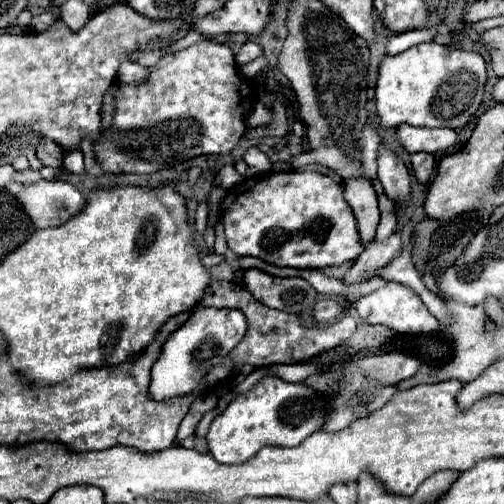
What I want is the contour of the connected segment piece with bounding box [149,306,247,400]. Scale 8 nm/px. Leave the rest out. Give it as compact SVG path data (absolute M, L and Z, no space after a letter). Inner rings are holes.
M195 308L193 316L179 326L163 344L163 352L151 370L151 398L153 400L167 400L181 394L193 392L201 378L211 370L215 364L223 362L223 358L243 340L247 332L247 318L239 310L229 308Z

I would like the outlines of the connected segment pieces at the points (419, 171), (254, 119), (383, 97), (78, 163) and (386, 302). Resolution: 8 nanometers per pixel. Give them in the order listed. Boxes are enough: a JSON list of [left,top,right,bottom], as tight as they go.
[[411,152,435,184],[247,104,271,128],[375,42,485,128],[63,148,85,174],[355,282,439,334]]

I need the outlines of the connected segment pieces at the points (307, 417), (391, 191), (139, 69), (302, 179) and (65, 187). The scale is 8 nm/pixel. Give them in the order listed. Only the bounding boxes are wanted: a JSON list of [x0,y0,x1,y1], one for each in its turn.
[[207,374,327,464],[379,146,409,202],[117,62,147,84],[223,172,365,270],[15,180,85,228]]

